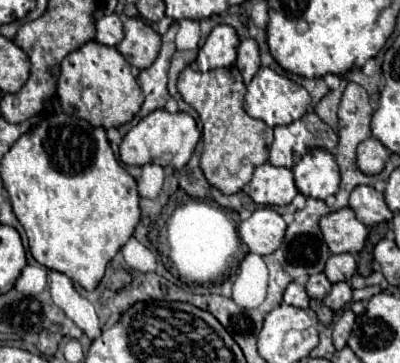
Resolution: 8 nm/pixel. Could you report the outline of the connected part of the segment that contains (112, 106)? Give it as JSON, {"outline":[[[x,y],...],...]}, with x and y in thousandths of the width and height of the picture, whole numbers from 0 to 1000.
{"outline":[[[220,113],[200,135],[165,152],[140,229],[140,262],[165,317],[215,328],[230,350],[260,355],[300,350],[330,333],[360,284],[355,245],[340,229],[315,163],[290,129],[265,129],[245,113]]]}

